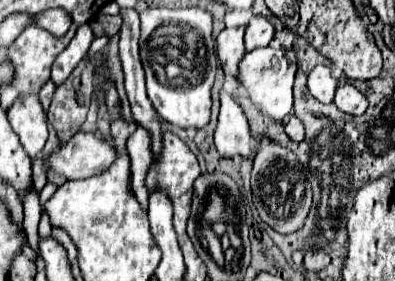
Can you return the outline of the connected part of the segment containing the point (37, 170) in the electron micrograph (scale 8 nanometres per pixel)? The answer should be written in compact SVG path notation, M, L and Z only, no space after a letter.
M34 159L32 163L33 186L37 192L41 192L47 183L47 169L41 159Z

